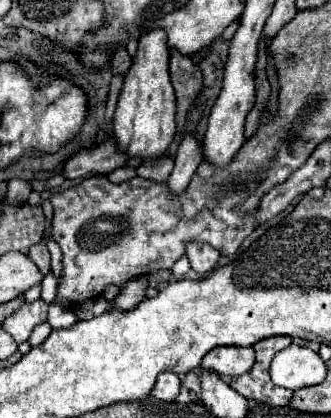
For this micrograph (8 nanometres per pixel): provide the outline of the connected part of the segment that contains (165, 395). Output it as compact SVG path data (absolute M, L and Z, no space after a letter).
M162 372L156 380L156 386L152 388L152 396L162 402L176 400L178 392L180 392L180 378L174 372Z

